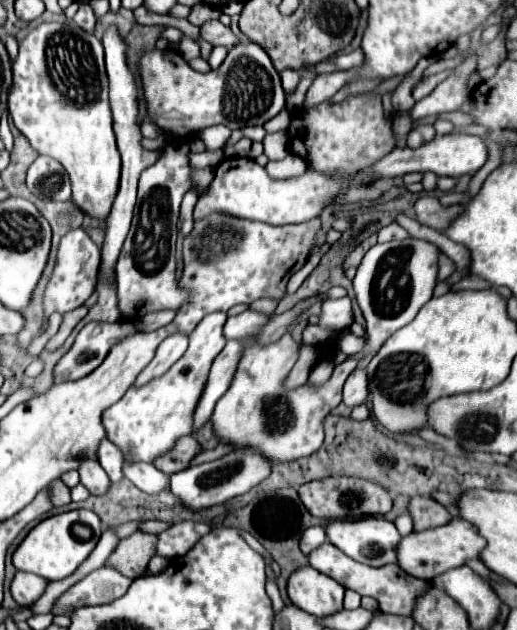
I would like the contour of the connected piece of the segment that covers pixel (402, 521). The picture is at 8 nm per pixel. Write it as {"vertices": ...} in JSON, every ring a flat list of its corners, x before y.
{"vertices":[[409,513,399,515,399,517,397,517,393,523,395,523,395,527,397,527,397,531,399,531,401,535,409,535,409,533,413,531,413,521,411,521]]}

